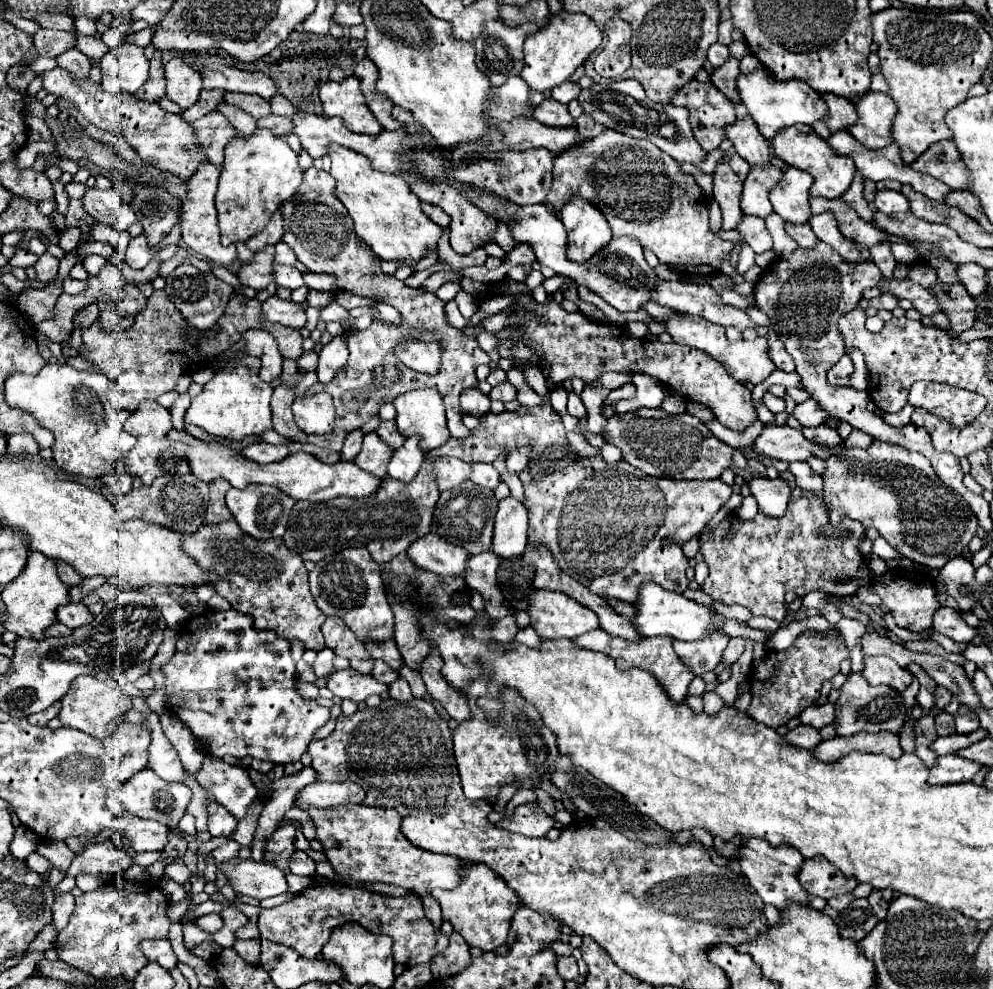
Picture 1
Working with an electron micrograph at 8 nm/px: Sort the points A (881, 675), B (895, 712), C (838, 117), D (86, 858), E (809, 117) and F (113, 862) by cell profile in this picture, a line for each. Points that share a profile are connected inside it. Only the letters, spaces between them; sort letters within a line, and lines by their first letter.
A
B
C
D F
E

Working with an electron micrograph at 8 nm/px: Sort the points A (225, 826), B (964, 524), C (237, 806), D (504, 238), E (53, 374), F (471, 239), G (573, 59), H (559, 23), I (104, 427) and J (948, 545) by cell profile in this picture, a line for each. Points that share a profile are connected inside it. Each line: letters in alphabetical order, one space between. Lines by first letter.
A
B J
C
D
E I
F
G H

